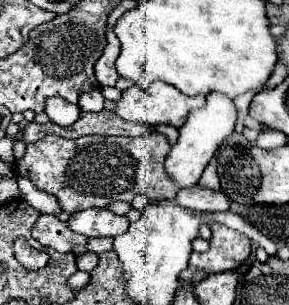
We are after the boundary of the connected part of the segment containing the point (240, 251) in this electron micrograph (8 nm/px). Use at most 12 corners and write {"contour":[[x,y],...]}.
{"contour":[[212,223],[210,249],[192,253],[178,279],[198,269],[234,271],[248,259],[244,233]]}

